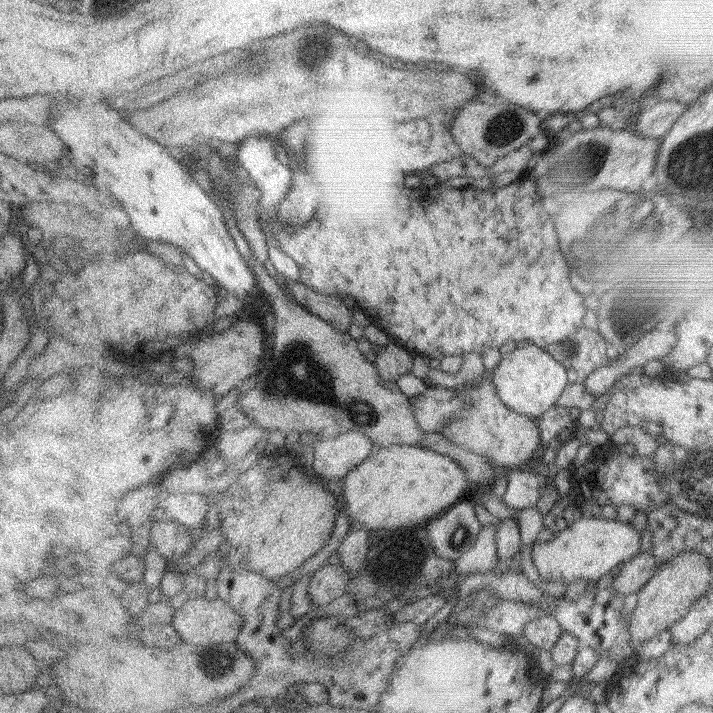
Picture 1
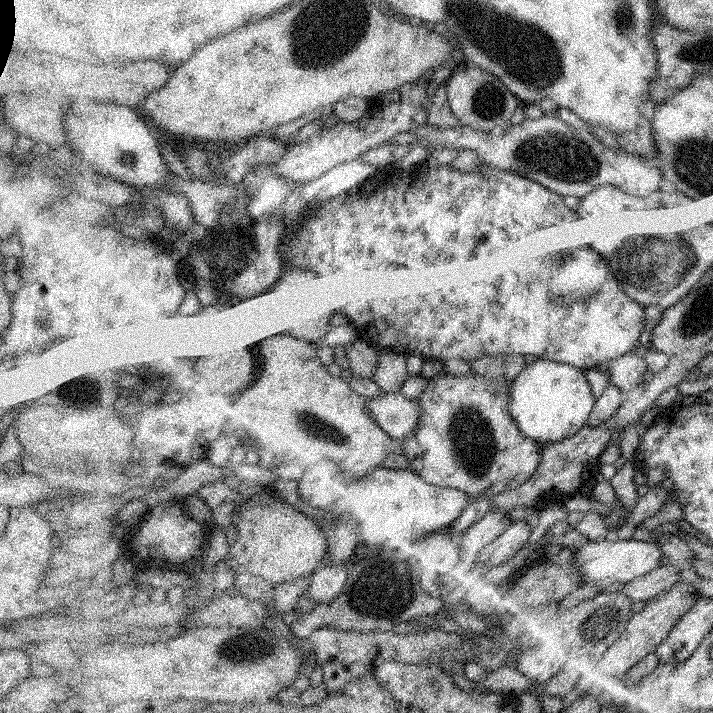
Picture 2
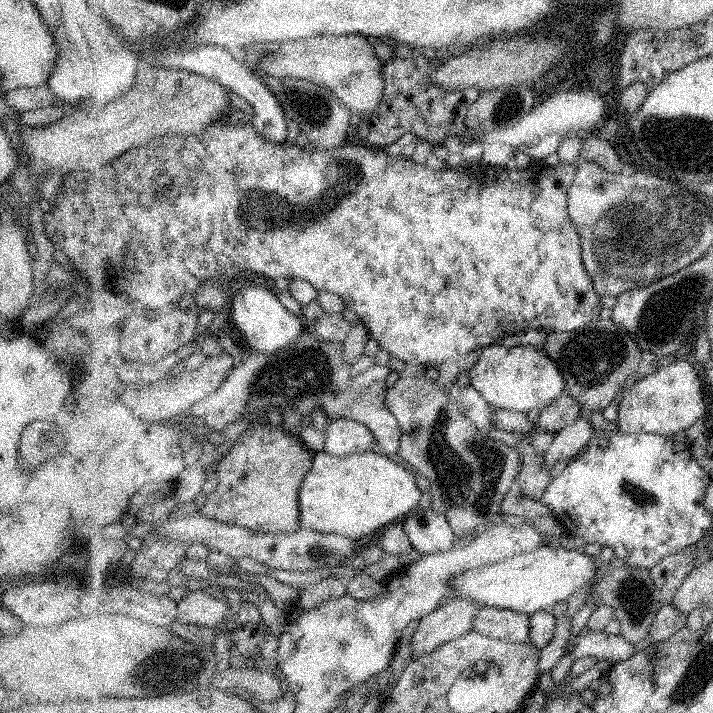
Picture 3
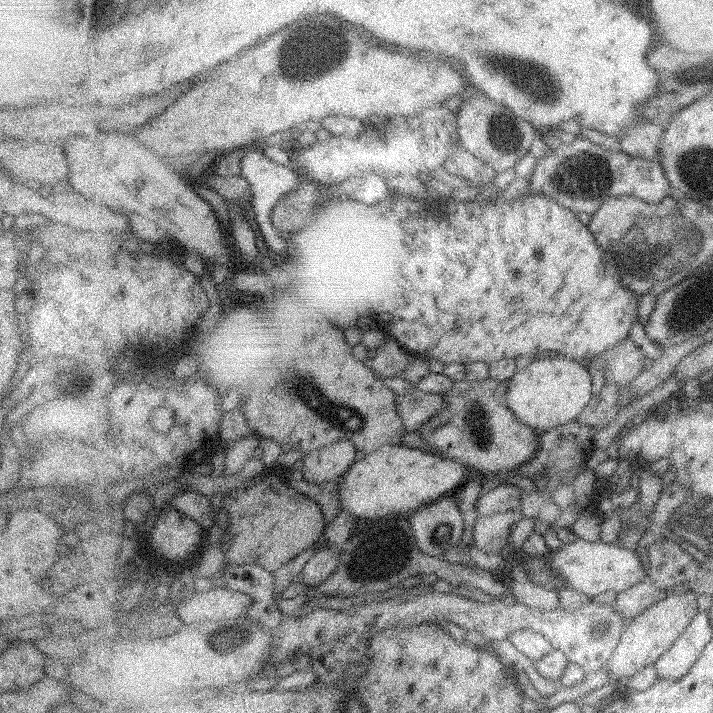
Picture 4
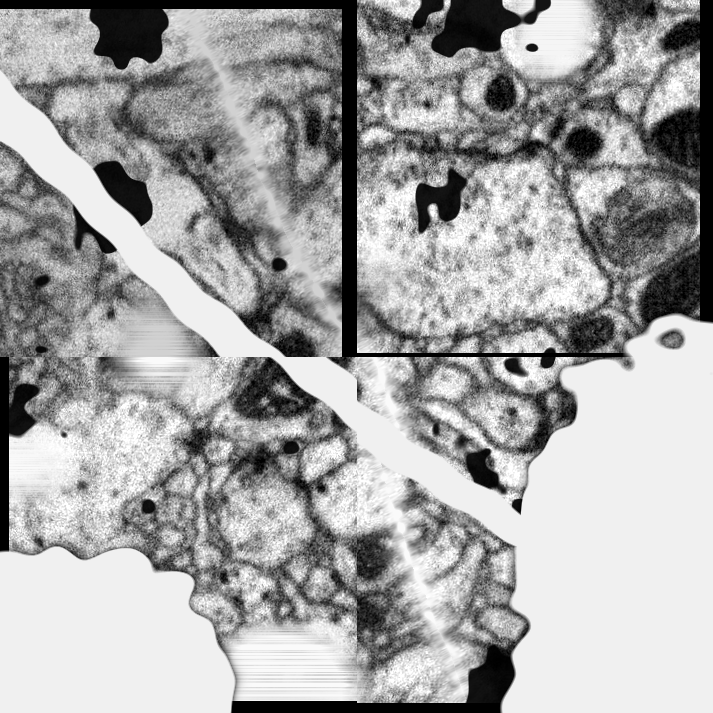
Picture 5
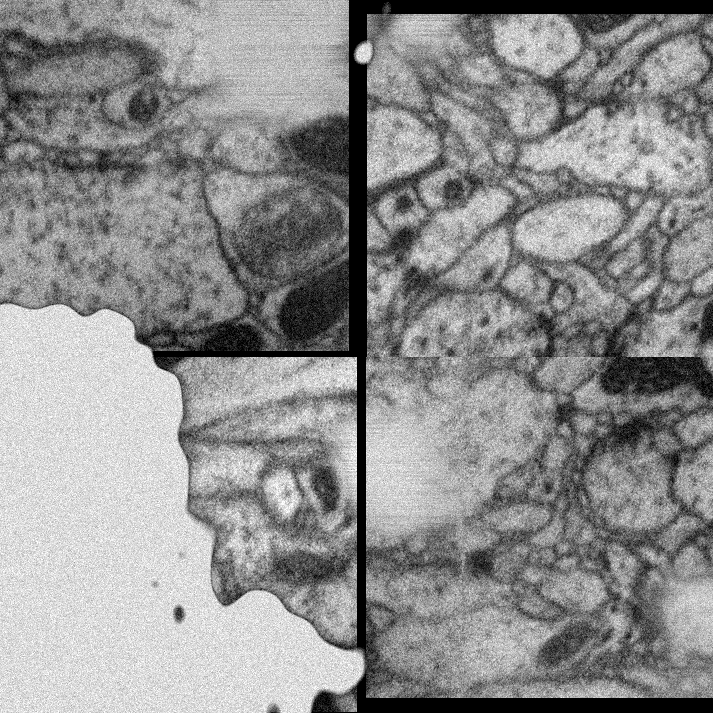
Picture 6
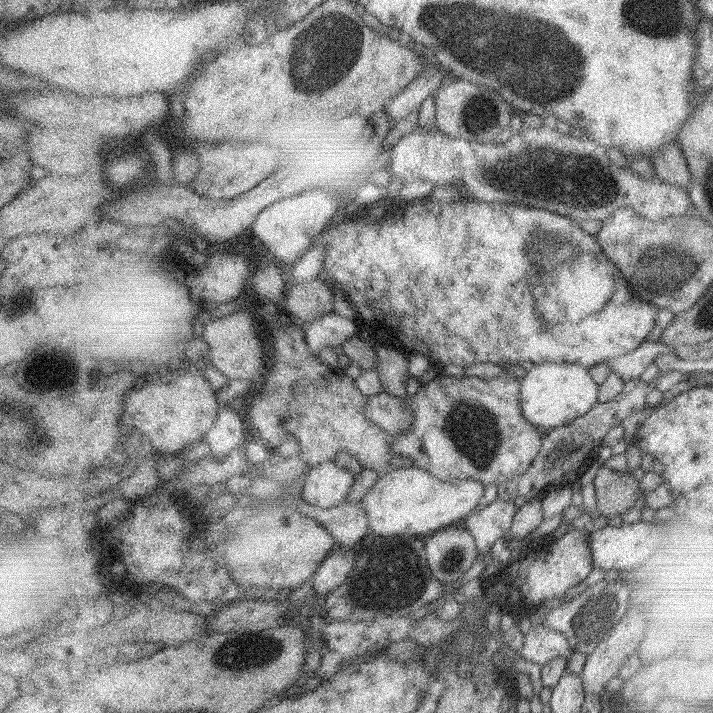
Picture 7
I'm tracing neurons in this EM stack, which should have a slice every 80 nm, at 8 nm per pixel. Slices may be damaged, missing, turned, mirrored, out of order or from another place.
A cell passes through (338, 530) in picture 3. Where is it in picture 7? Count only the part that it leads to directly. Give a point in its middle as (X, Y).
(410, 502)

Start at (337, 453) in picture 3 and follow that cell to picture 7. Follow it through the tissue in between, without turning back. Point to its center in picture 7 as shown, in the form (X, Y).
(330, 484)

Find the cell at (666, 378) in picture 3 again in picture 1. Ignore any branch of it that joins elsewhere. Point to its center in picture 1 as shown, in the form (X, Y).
(690, 413)

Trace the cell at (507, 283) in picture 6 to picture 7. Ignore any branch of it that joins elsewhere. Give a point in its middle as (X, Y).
(540, 644)

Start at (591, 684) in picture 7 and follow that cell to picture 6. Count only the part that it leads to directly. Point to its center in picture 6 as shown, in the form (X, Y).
(708, 242)

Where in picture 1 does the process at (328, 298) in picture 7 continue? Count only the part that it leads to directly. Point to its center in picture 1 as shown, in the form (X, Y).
(333, 310)

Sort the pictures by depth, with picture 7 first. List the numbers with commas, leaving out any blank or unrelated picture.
7, 2, 4, 1, 5, 6, 3

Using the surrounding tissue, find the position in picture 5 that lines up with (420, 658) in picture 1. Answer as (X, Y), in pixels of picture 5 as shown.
(386, 664)

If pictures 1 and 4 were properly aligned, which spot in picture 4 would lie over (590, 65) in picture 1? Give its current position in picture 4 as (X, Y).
(559, 76)

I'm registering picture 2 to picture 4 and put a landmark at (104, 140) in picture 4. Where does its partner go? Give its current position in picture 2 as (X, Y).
(97, 101)

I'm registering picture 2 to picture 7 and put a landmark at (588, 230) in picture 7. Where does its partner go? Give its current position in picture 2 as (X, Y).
(576, 202)

